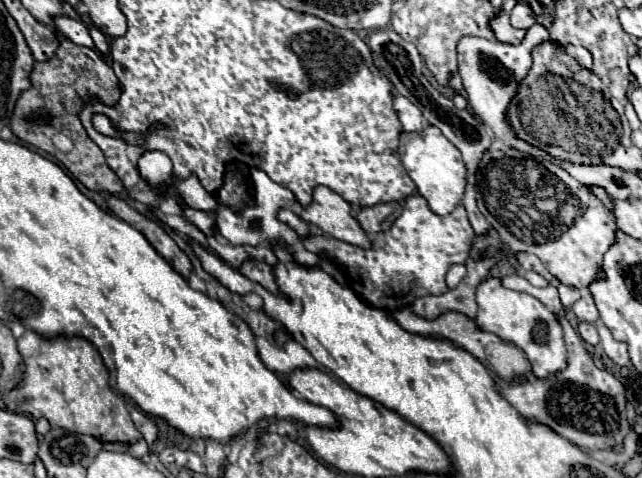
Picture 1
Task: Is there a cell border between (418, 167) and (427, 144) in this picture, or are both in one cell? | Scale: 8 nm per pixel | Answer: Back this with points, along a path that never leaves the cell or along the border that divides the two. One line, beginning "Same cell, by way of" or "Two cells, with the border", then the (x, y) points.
Same cell, by way of (436, 161)

